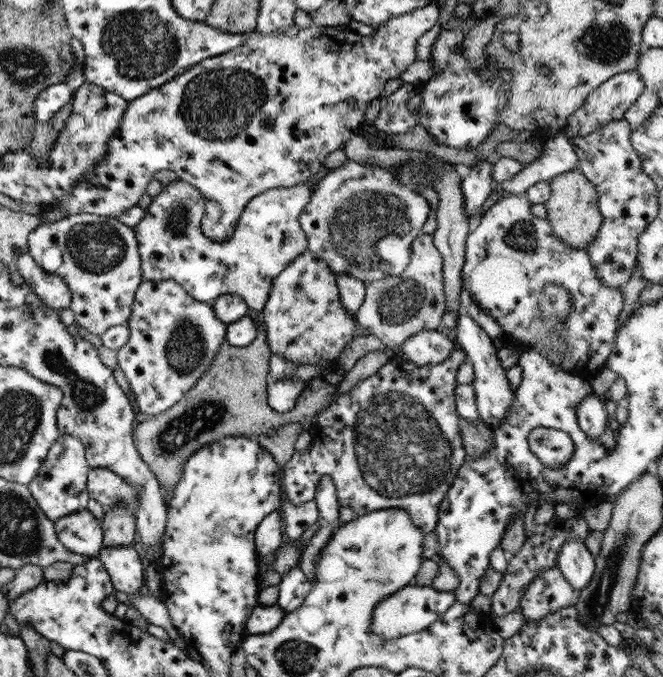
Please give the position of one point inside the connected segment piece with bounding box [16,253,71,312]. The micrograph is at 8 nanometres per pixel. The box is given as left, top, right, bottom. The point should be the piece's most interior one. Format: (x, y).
(54, 292)

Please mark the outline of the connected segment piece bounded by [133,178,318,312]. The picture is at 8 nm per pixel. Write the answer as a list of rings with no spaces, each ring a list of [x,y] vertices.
[[[180,178],[163,185],[162,191],[152,199],[150,206],[145,210],[142,220],[133,227],[143,279],[156,282],[174,280],[194,300],[204,303],[212,303],[224,294],[240,296],[249,309],[262,312],[268,301],[273,280],[286,266],[307,251],[308,244],[302,232],[300,213],[308,204],[316,187],[317,183],[311,186],[306,182],[288,188],[271,188],[260,193],[246,203],[233,236],[223,242],[216,242],[206,237],[201,228],[204,218],[204,195],[200,189]]]

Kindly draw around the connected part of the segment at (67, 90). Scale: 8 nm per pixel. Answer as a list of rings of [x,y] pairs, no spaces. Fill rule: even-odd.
[[[65,83],[53,84],[44,88],[34,100],[34,122],[45,123],[72,102],[73,90]]]

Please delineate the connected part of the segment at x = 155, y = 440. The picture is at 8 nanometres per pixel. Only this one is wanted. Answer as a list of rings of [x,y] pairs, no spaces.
[[[260,319],[256,338],[248,346],[235,347],[228,342],[222,343],[210,369],[182,400],[167,411],[162,411],[162,414],[141,417],[134,429],[136,450],[140,458],[150,467],[150,471],[156,475],[167,506],[172,499],[174,487],[182,476],[184,463],[200,447],[226,437],[244,435],[257,438],[260,435],[274,433],[288,421],[300,422],[306,430],[310,430],[322,408],[325,409],[328,402],[340,393],[337,385],[331,385],[321,376],[316,376],[306,381],[308,386],[305,392],[300,394],[297,406],[292,411],[280,414],[272,410],[267,401],[271,350],[266,340],[266,331]]]

